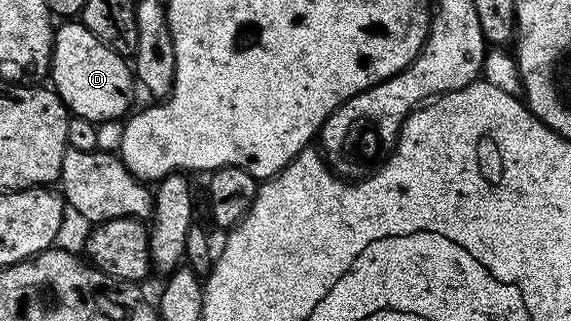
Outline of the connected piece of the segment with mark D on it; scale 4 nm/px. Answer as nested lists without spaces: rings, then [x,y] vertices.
[[[83,22],[61,23],[64,24],[61,27],[59,24],[54,31],[50,68],[50,83],[60,100],[72,115],[89,119],[97,125],[127,116],[134,88],[134,71],[129,60],[98,41]]]

